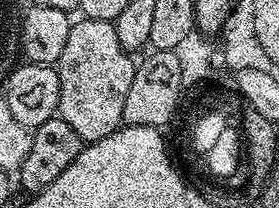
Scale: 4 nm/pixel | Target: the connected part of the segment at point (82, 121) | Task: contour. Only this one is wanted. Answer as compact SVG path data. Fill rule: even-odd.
M77 18L70 29L70 37L66 37L66 46L62 49L62 57L55 64L60 82L60 96L56 110L58 118L66 121L74 133L84 140L85 144L102 141L102 137L110 137L110 133L120 130L124 123L122 105L126 105L126 93L130 93L130 81L134 81L137 64L132 63L133 56L118 42L115 22L106 19Z

